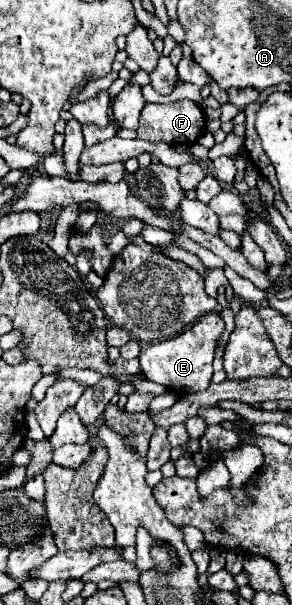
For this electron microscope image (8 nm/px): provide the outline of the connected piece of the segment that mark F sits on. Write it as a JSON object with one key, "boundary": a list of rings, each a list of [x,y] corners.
{"boundary":[[[191,100],[171,104],[145,104],[137,128],[141,140],[159,144],[193,144],[203,134],[205,114]]]}

